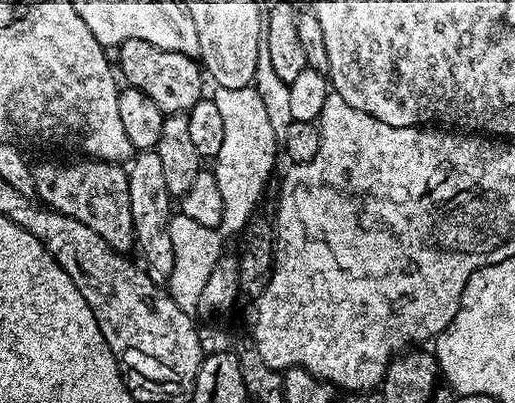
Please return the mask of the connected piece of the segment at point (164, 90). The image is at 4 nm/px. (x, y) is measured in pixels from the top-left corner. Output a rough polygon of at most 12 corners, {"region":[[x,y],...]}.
{"region":[[126,39],[118,69],[165,115],[205,96],[197,58]]}

